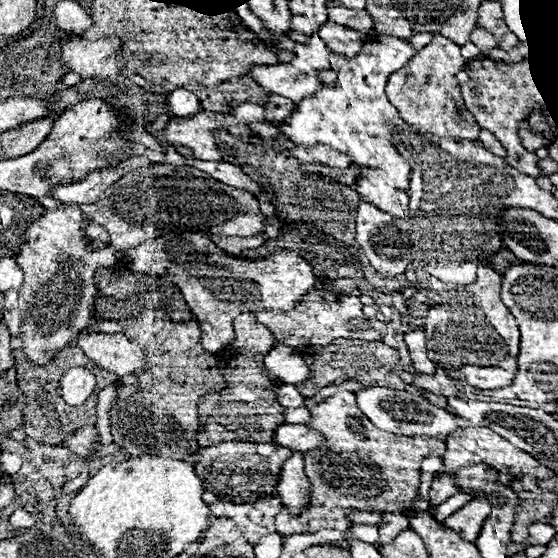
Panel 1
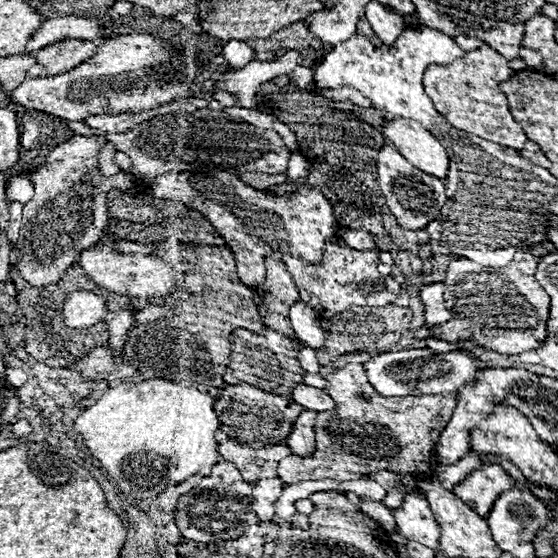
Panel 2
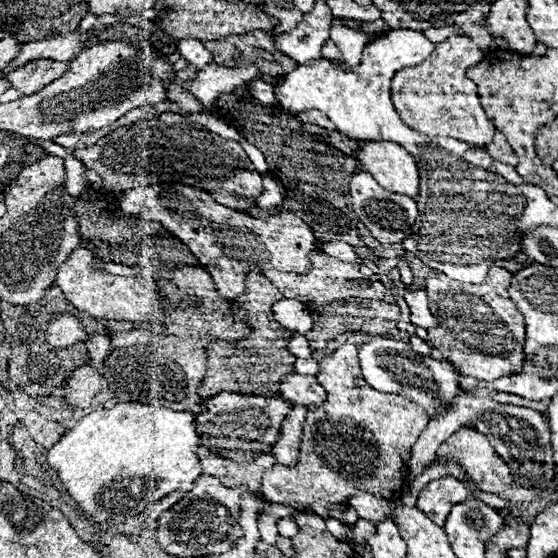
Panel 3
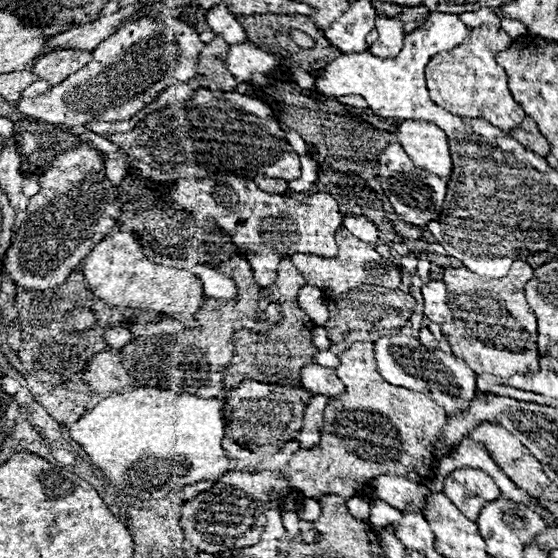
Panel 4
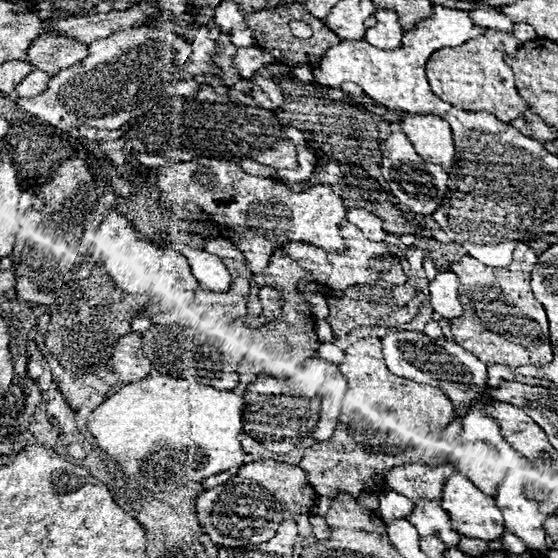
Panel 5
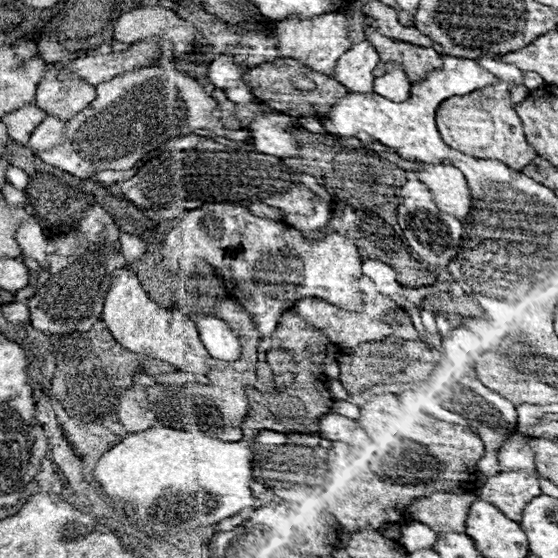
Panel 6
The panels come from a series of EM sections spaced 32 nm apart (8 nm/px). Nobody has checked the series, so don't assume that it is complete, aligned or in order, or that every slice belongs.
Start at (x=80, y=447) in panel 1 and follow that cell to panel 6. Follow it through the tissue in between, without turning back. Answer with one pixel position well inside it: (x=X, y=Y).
(x=135, y=416)

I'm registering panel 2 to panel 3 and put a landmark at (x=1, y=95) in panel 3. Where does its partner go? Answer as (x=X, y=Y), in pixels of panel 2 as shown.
(x=30, y=71)

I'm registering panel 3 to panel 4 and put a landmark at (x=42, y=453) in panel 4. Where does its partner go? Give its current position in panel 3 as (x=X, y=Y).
(x=17, y=481)

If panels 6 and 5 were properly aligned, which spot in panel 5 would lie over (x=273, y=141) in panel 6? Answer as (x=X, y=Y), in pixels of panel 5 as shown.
(x=269, y=93)

